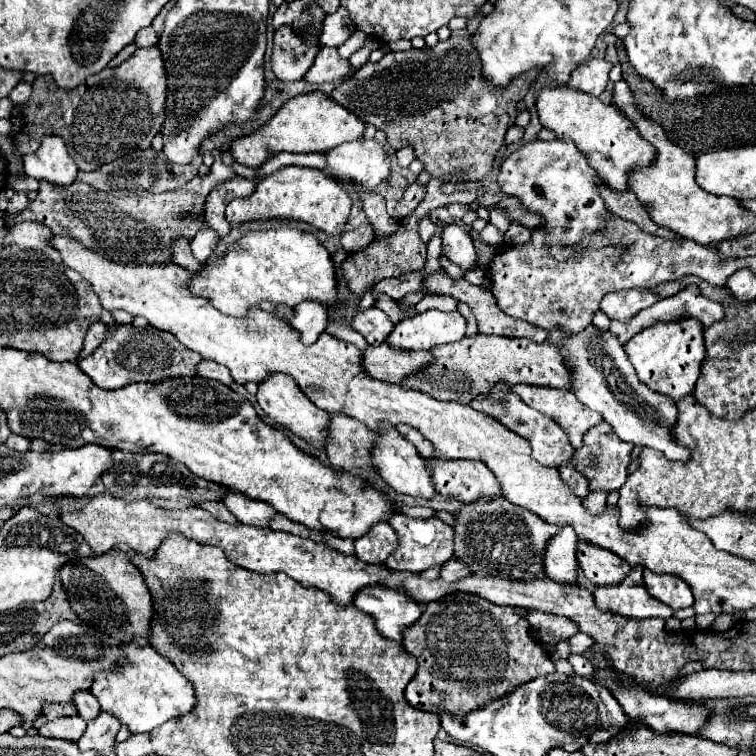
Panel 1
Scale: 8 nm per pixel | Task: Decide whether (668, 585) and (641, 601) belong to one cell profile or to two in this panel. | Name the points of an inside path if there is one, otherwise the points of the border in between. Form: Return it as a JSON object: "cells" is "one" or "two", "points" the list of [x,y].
{"cells":"two","points":[[644,569],[644,587],[647,588],[647,592],[653,598],[659,600],[659,602],[674,609],[674,611]]}

